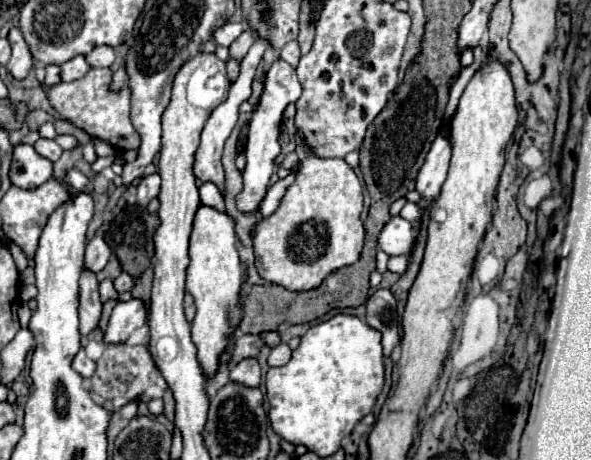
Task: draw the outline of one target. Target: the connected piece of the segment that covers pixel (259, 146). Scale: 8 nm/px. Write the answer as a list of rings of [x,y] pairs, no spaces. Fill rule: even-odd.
[[[277,60],[269,70],[267,70],[267,80],[265,80],[265,90],[261,94],[261,104],[259,108],[253,112],[253,118],[249,122],[249,142],[247,142],[247,166],[243,172],[243,188],[237,194],[235,202],[237,202],[237,210],[243,214],[257,214],[261,200],[267,194],[269,188],[269,178],[273,174],[275,168],[275,158],[281,152],[279,148],[279,124],[281,124],[281,116],[287,104],[297,102],[301,96],[301,88],[295,76],[295,68],[289,66],[283,60]]]

